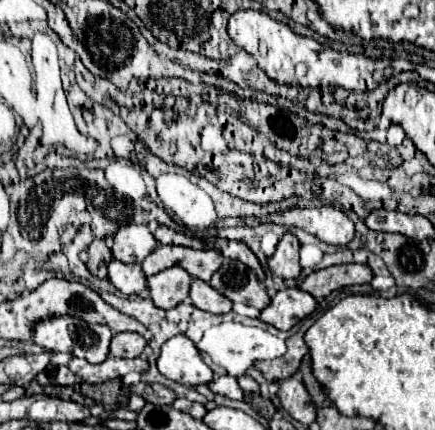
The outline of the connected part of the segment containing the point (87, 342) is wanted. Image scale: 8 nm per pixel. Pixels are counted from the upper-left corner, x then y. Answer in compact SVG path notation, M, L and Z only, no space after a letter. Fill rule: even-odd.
M57 316L35 324L35 342L51 352L71 352L87 362L103 362L109 356L111 330L107 326L91 328L73 318Z

